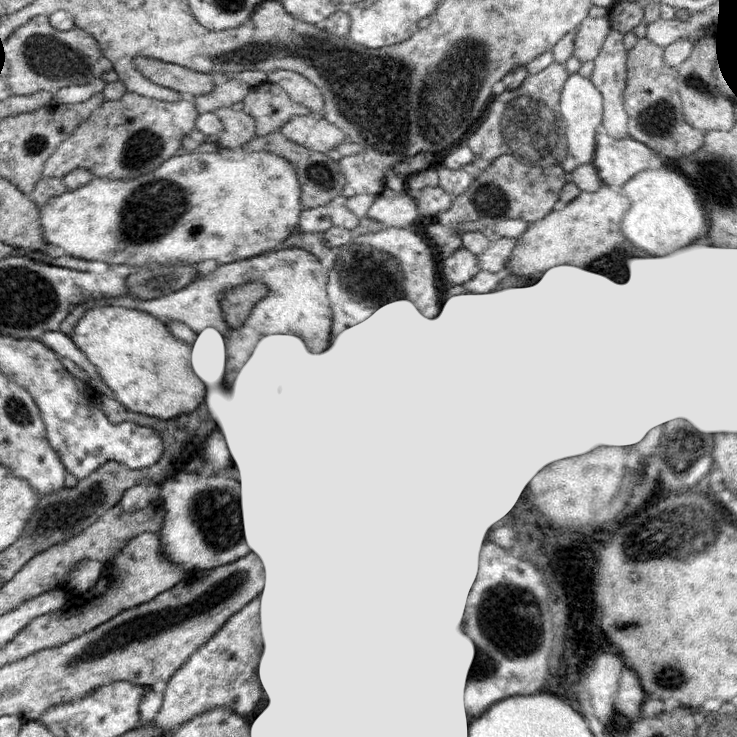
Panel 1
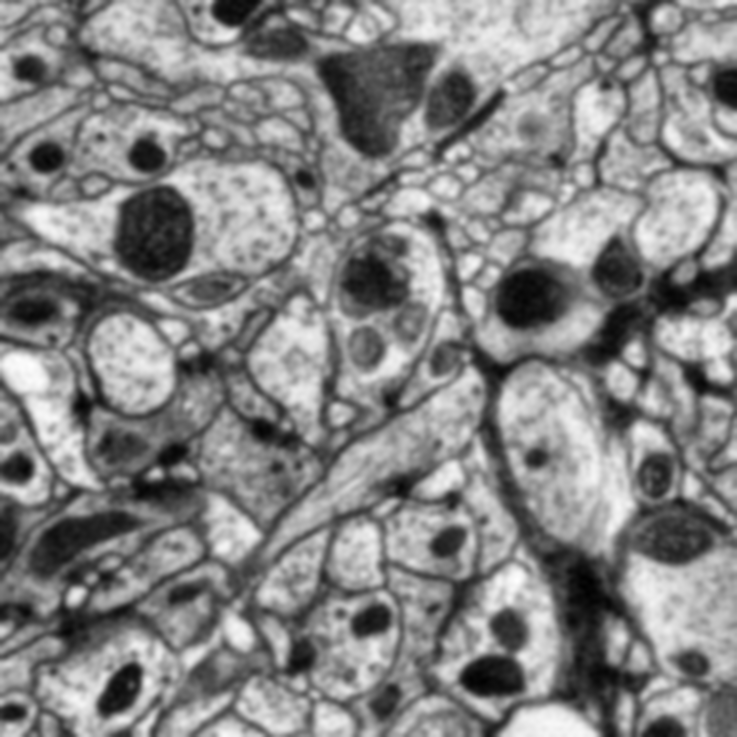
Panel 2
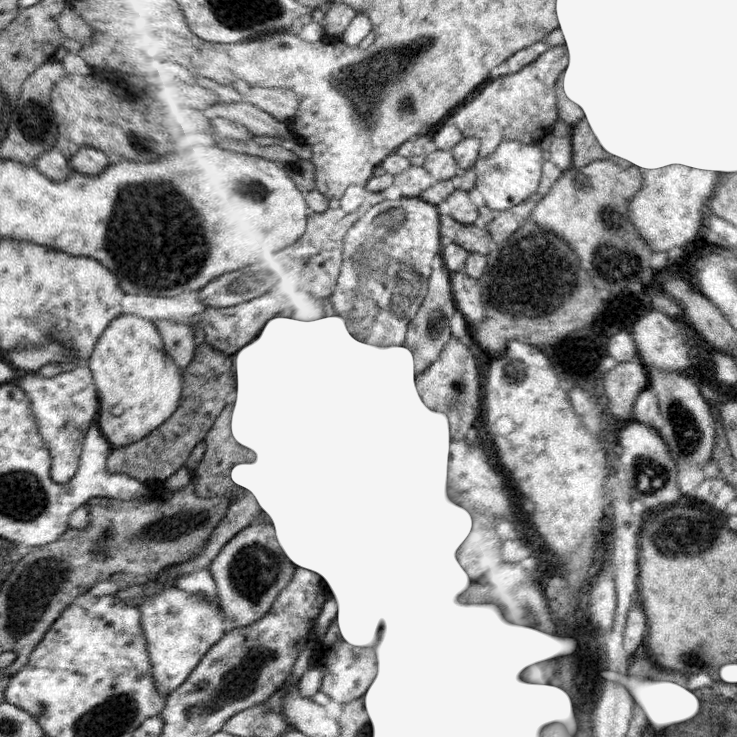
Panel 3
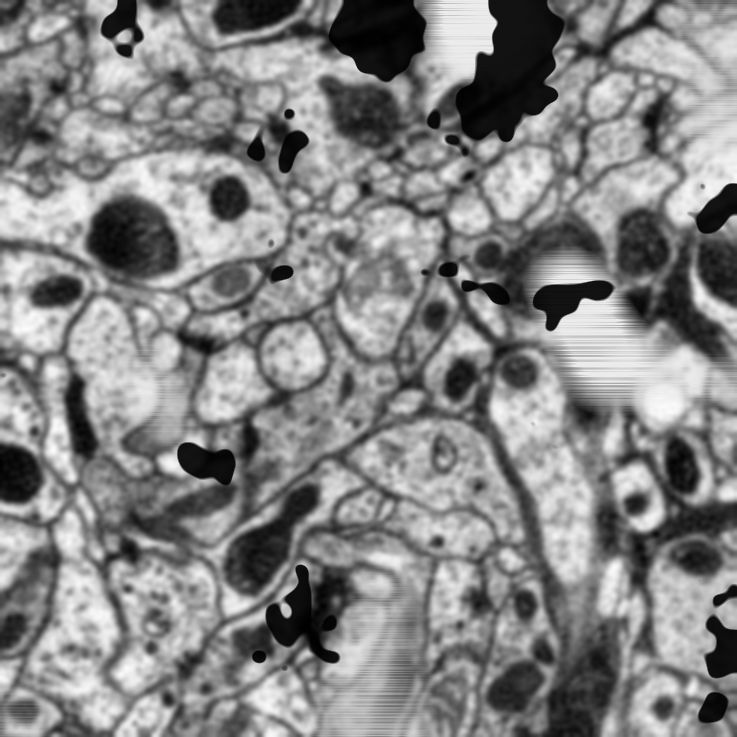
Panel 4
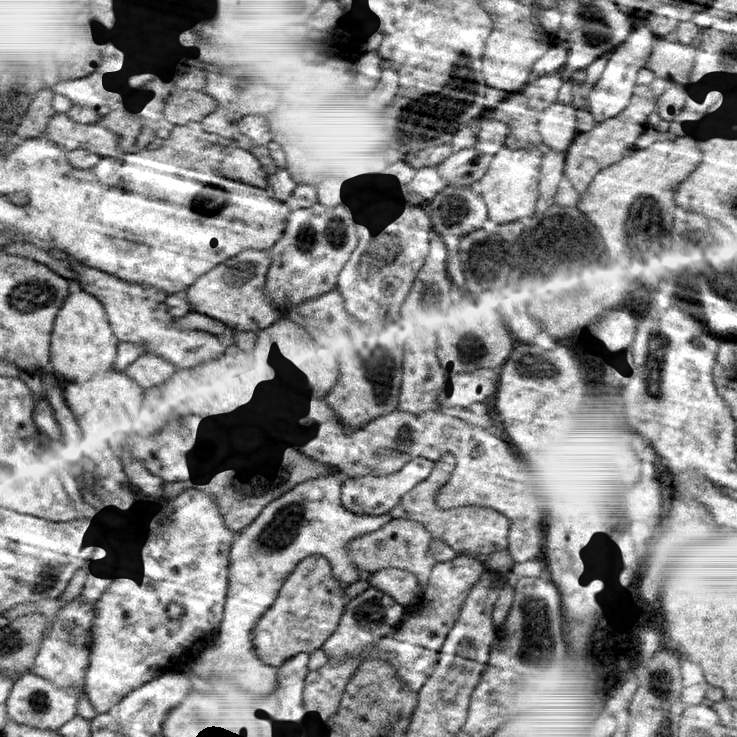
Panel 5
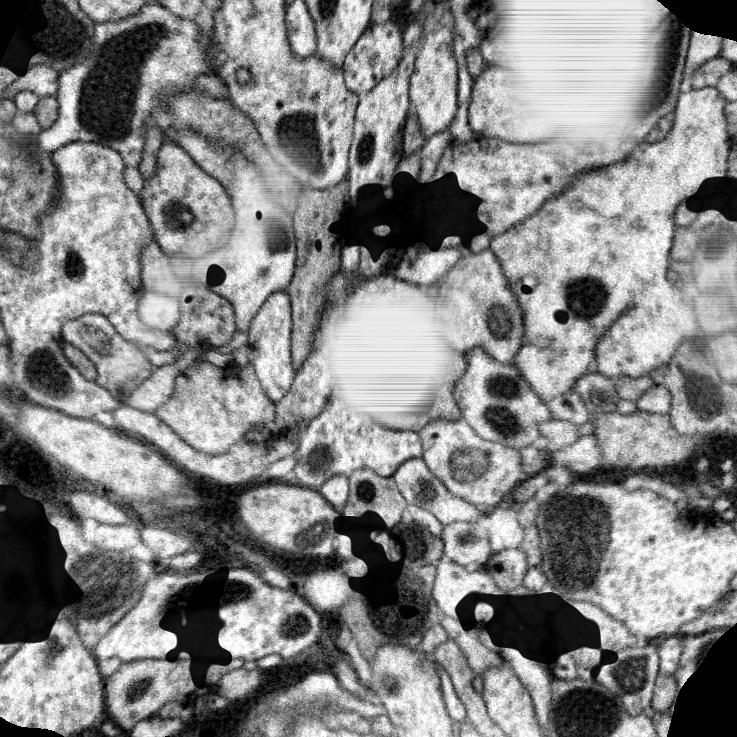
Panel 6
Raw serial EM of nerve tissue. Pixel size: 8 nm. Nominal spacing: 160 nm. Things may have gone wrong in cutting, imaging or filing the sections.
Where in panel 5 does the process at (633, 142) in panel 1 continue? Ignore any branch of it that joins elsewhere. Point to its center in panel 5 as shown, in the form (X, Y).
(611, 142)

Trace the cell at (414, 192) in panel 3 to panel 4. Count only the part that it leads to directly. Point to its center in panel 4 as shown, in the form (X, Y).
(421, 183)

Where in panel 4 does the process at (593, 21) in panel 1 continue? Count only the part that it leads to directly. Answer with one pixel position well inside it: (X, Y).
(650, 49)

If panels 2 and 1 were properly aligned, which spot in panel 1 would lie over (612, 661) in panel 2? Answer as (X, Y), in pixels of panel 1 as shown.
(601, 673)

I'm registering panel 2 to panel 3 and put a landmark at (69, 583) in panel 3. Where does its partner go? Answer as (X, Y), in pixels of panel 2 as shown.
(72, 563)

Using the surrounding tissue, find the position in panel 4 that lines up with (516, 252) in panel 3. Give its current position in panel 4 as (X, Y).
(528, 263)

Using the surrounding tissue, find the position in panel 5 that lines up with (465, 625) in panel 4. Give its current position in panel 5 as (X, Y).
(472, 622)

